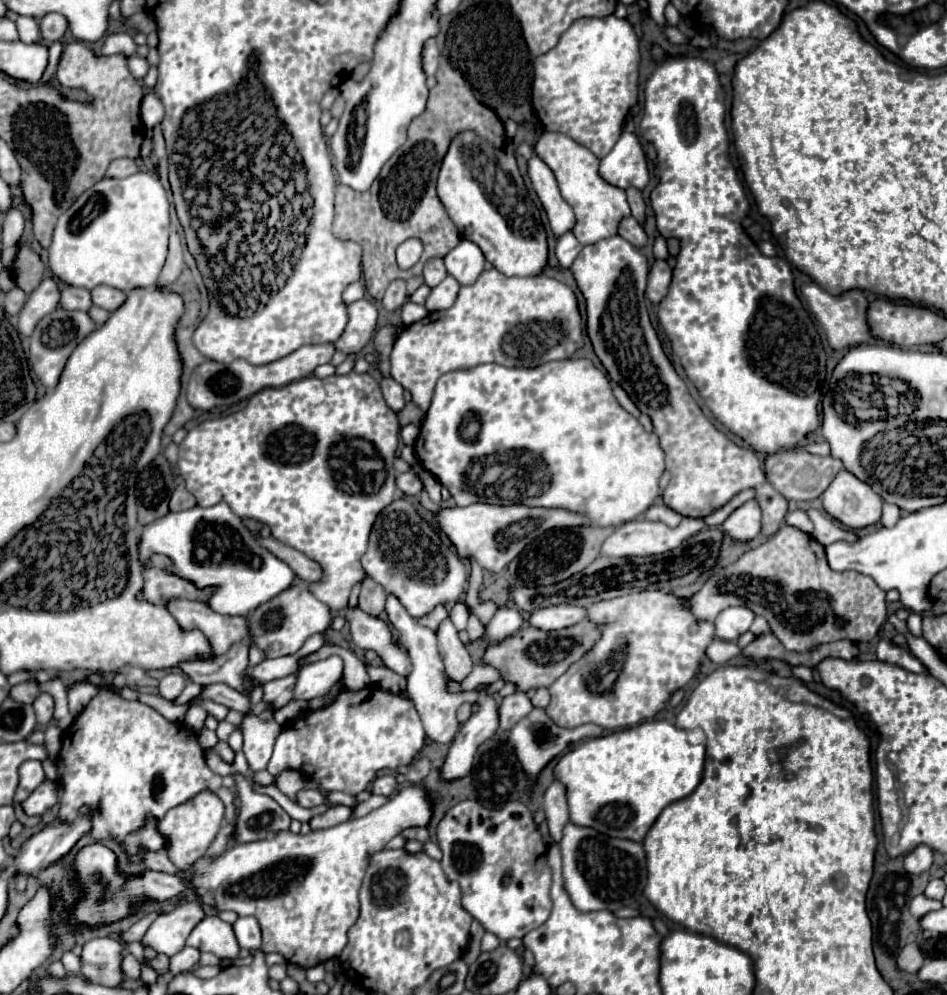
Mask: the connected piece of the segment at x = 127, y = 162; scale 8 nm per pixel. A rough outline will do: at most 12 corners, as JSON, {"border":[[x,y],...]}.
{"border":[[133,159],[111,161],[105,177],[129,177],[137,173]]}

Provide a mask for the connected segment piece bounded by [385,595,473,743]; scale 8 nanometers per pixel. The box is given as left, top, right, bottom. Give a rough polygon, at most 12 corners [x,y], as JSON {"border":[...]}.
{"border":[[393,595],[385,611],[413,671],[407,677],[425,733],[451,743],[471,693],[447,691],[435,633]]}

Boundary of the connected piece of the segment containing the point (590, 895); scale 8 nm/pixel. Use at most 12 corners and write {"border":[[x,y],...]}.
{"border":[[567,823],[563,885],[579,911],[633,905],[643,843]]}

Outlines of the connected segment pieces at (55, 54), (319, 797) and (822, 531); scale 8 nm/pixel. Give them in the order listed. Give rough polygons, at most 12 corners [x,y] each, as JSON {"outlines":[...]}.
{"outlines":[[[60,45],[49,48],[49,63],[41,83],[50,82],[56,71],[62,52]],[[301,789],[297,793],[297,805],[315,807],[325,803],[321,791]],[[807,509],[821,545],[855,541],[851,531],[817,509]]]}

